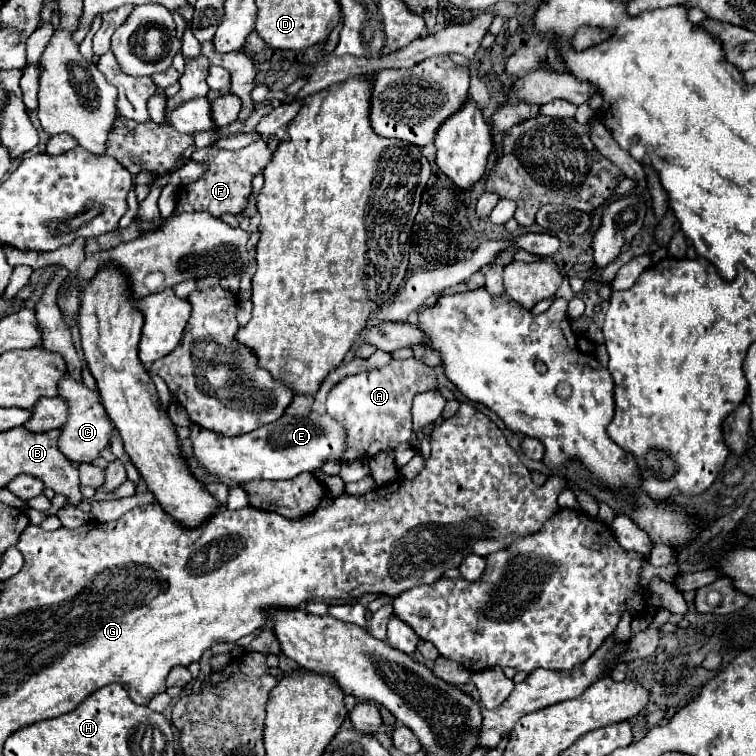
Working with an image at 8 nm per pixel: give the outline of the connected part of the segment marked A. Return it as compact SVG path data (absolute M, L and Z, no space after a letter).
M416 358L392 360L378 370L360 372L342 378L326 400L326 412L344 426L346 448L342 460L368 460L382 450L394 450L398 444L412 438L412 398L426 390L436 390L436 374L430 366L420 364Z

